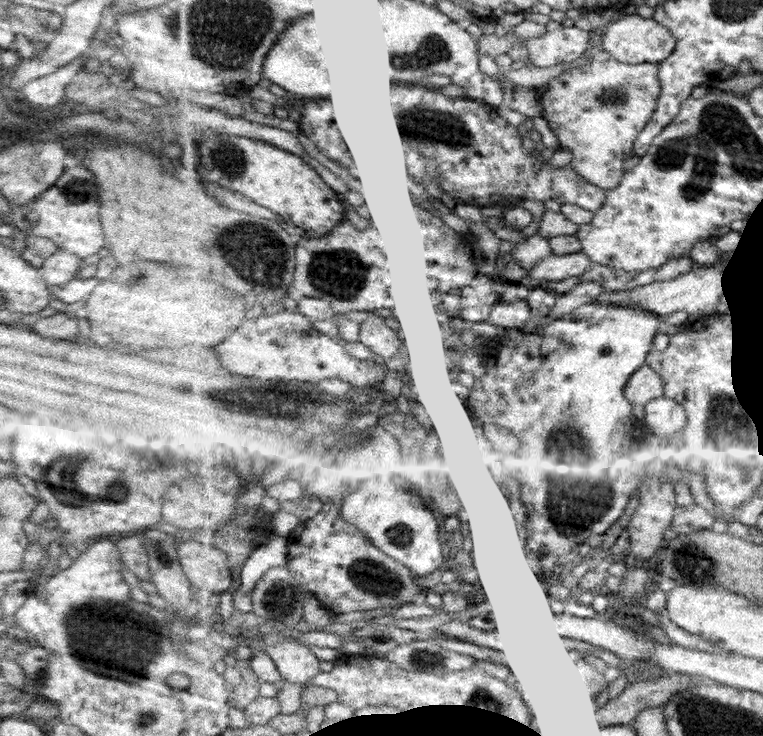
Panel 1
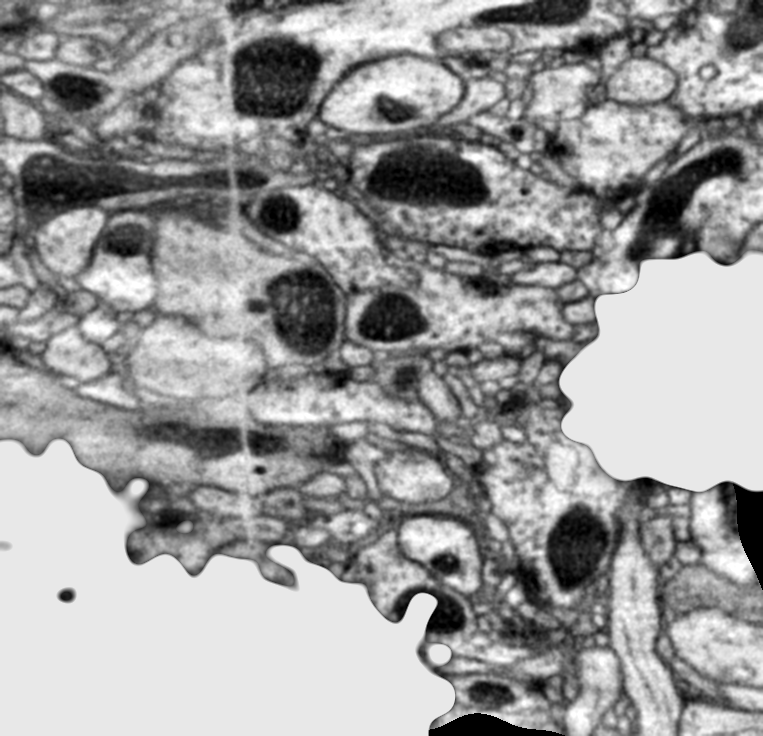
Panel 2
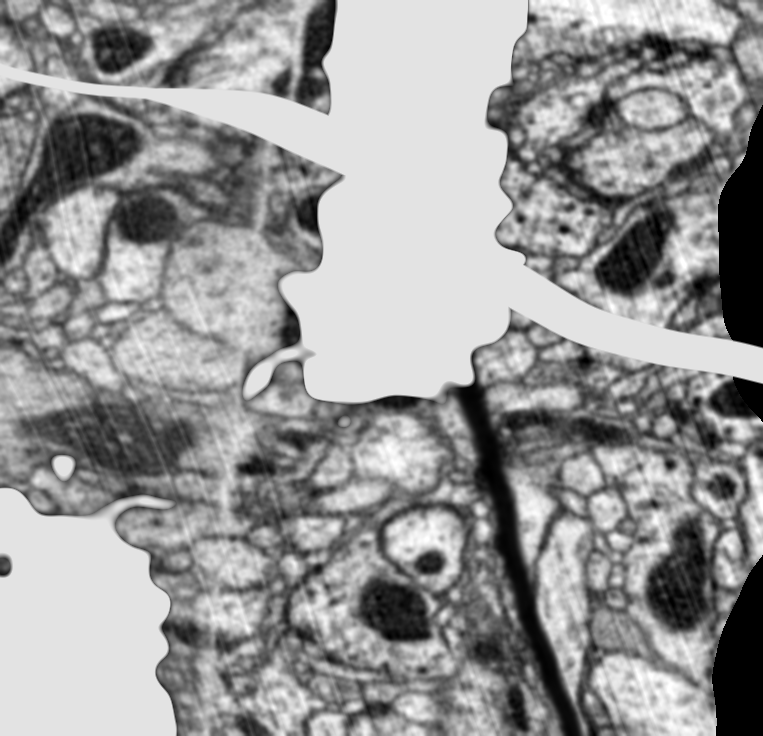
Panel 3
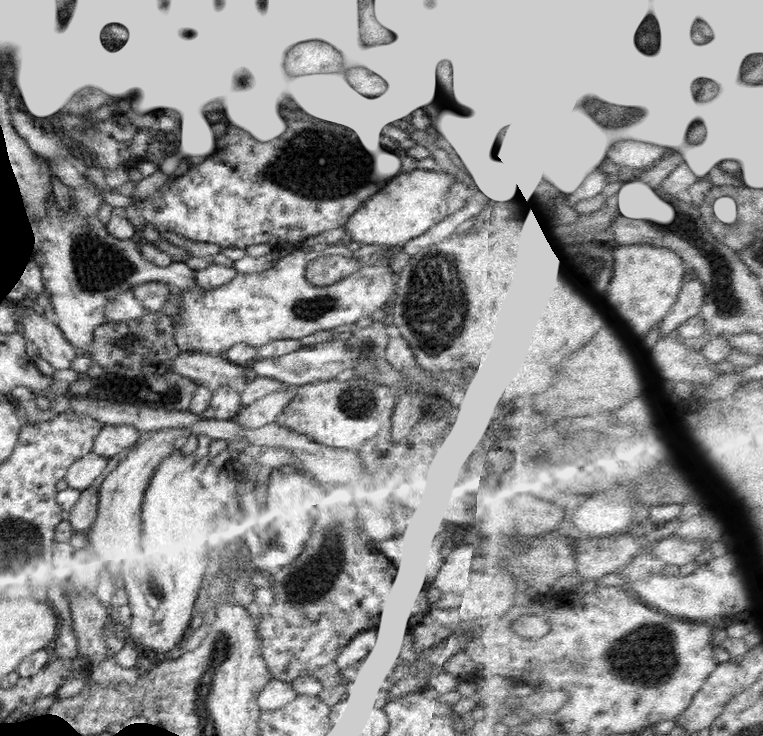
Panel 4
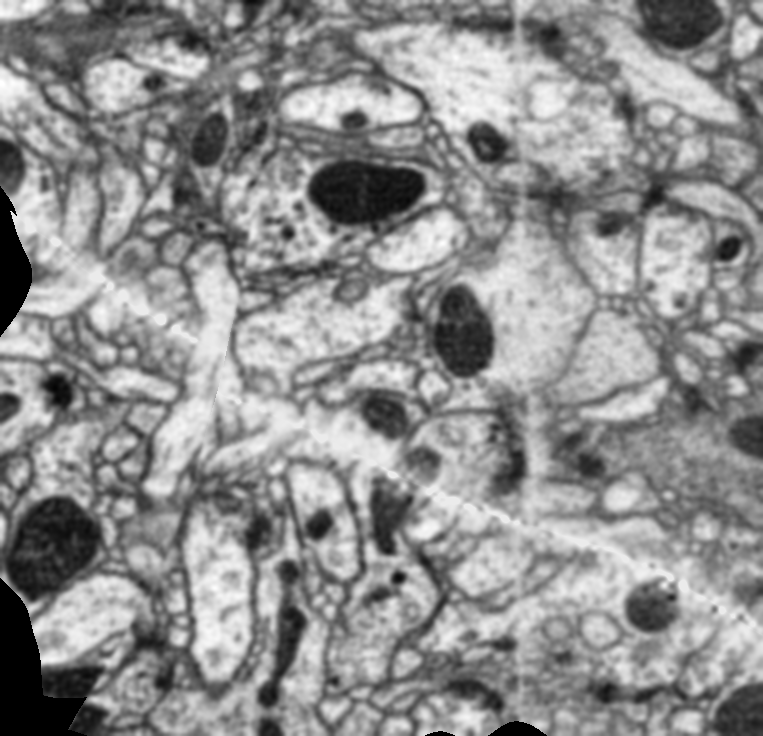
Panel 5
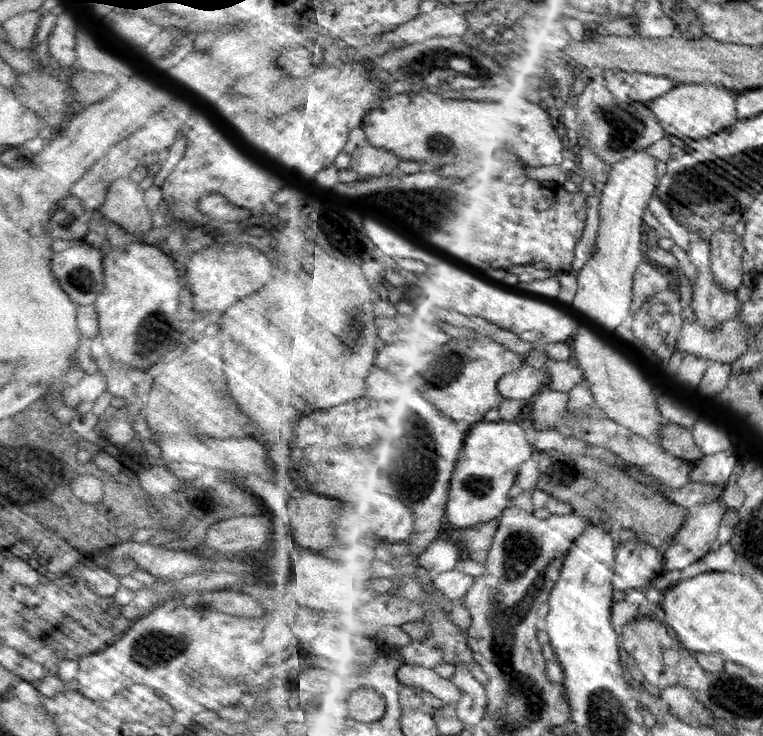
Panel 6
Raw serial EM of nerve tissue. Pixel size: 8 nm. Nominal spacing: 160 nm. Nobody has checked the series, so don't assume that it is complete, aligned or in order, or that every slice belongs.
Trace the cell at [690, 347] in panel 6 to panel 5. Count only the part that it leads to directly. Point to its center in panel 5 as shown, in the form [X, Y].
[52, 297]

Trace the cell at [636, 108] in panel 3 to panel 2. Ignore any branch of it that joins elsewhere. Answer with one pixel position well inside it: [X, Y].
[640, 81]

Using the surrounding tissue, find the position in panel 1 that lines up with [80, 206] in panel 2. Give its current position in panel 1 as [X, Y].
[39, 152]

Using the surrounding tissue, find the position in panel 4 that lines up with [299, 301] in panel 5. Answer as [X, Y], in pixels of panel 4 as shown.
[275, 279]

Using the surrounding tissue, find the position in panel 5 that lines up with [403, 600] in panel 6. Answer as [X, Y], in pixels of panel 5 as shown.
[402, 615]

